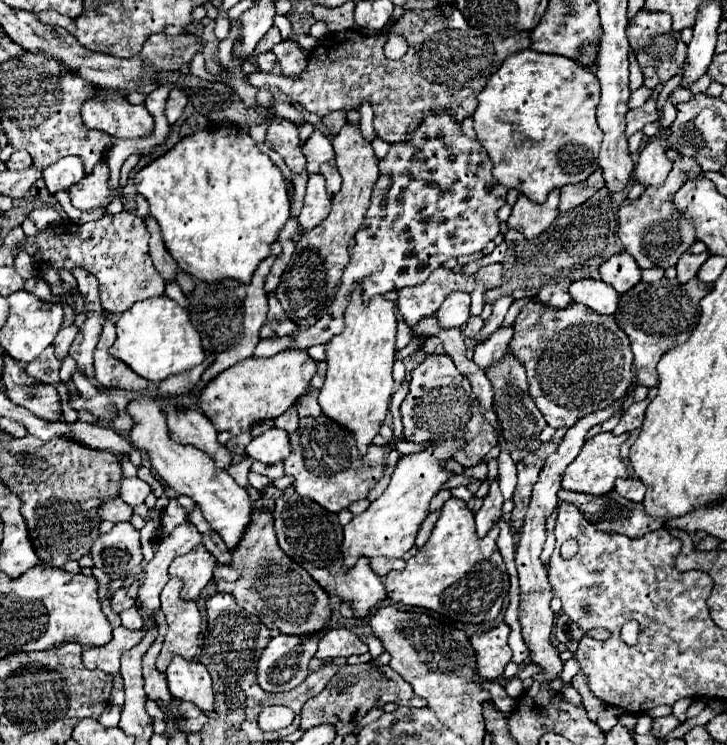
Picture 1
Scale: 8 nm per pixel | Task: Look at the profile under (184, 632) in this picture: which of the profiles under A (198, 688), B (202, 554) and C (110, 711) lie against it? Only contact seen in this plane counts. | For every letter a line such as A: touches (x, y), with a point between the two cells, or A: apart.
A: touches (179, 655)
B: touches (181, 589)
C: apart

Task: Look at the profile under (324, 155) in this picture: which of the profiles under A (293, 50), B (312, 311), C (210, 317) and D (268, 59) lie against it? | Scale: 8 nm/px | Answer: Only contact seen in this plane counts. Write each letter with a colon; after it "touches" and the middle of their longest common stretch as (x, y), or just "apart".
A: apart
B: touches (333, 151)
C: apart
D: apart

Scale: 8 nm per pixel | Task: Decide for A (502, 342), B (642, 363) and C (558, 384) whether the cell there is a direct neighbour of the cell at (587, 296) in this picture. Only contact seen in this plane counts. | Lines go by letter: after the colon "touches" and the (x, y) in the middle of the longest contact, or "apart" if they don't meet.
A: apart
B: touches (617, 304)
C: touches (592, 309)

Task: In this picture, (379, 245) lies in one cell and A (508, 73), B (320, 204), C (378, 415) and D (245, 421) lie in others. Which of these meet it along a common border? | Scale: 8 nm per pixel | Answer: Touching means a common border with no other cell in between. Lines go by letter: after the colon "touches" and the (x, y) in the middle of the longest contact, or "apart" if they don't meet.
A: touches (492, 164)
B: apart
C: touches (347, 306)
D: touches (296, 349)

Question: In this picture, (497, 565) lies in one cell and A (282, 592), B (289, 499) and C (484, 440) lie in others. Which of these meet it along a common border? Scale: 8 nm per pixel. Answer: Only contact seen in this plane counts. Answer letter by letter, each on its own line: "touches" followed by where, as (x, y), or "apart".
A: apart
B: touches (384, 587)
C: apart

